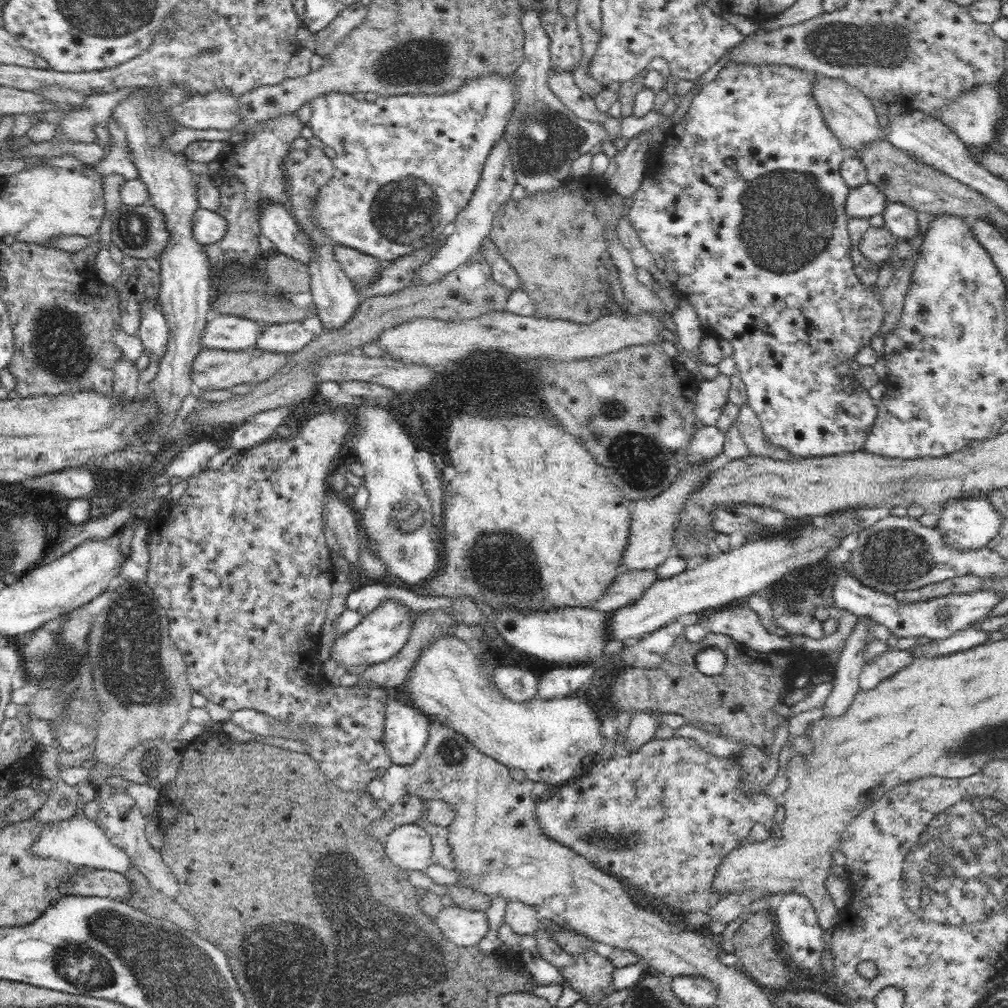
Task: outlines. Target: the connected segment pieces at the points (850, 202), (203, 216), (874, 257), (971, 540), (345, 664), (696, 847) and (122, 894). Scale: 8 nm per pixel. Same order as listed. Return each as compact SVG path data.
M872 183L862 184L849 191L846 202L846 213L848 218L858 217L867 218L883 215L884 205L887 196L884 191L880 190Z
M199 207L191 222L192 236L196 242L209 246L222 240L228 228L227 219L217 212Z
M886 226L870 227L864 233L859 249L869 261L880 265L888 261L892 252L894 252L897 239Z
M980 494L976 498L960 498L950 500L940 509L940 520L936 529L940 531L946 545L958 550L980 550L998 534L1001 525L1001 516L994 510L988 494Z
M387 598L373 612L362 617L362 621L354 628L344 630L341 638L336 639L330 659L334 659L341 669L364 664L370 666L386 662L406 646L414 625L411 608L392 598Z
M671 737L668 739L653 738L646 744L643 744L636 752L610 758L608 762L602 763L596 767L596 770L590 770L586 776L580 776L576 781L566 785L559 786L546 801L538 801L535 807L535 816L537 816L538 824L550 840L562 843L570 847L575 853L584 856L598 868L605 871L607 875L618 874L622 878L627 878L630 884L638 886L643 892L650 892L656 900L669 903L670 907L678 908L686 913L691 910L703 910L708 913L710 908L714 907L726 895L720 891L712 889L714 876L718 872L720 862L736 848L742 839L750 838L750 830L756 822L760 822L773 829L774 814L776 814L776 799L766 795L766 787L761 786L756 789L754 787L749 795L744 791L744 784L748 776L746 769L738 762L740 756L714 756L710 752L706 752L700 743L691 738Z
M89 869L86 870L86 874L76 872L70 882L60 884L60 889L70 895L111 897L121 900L132 896L132 881L116 871Z

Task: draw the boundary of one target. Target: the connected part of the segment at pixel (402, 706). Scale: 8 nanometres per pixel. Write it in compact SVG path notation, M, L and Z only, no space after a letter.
M390 687L386 693L384 743L391 763L404 766L414 764L424 750L431 718L412 706L403 689Z

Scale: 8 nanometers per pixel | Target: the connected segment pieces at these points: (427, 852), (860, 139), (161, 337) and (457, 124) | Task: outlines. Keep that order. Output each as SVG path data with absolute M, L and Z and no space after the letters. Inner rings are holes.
M420 823L402 824L387 836L385 853L400 868L422 870L433 861L428 831Z
M813 74L814 99L822 109L824 121L830 131L838 138L844 151L844 157L857 156L858 152L868 144L888 139L888 132L880 129L878 115L872 99L868 98L858 87L849 85L844 79L830 79L822 74Z
M142 302L140 304L140 328L138 336L143 342L144 350L151 352L151 358L160 362L164 356L164 348L168 344L170 327L161 307L153 302Z
M513 75L500 76L480 76L472 78L466 84L462 84L456 92L450 94L398 94L398 96L379 96L374 102L356 100L352 94L342 92L330 92L324 96L318 96L310 102L312 113L307 125L312 129L314 137L319 138L324 146L328 146L336 151L336 158L333 159L334 176L328 184L319 188L316 202L314 202L314 221L322 228L327 238L334 245L344 245L360 252L375 256L384 261L394 260L399 256L415 255L422 252L426 247L433 245L440 239L444 240L446 234L443 234L447 225L453 224L461 211L468 206L474 190L482 177L484 166L487 159L493 152L494 146L501 140L505 134L506 125L509 123L512 109L515 103L515 82Z

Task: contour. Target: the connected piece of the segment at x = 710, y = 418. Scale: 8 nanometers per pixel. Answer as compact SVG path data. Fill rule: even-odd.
M719 374L712 380L702 380L696 391L694 412L698 421L706 426L715 425L724 406L729 402L730 376Z

